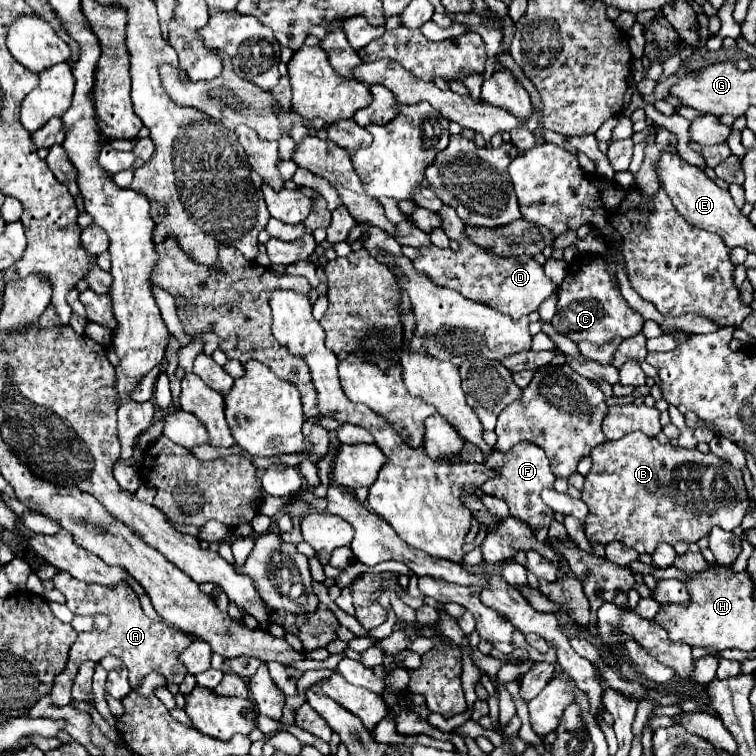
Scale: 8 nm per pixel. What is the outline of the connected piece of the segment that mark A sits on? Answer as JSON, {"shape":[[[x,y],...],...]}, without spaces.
{"shape":[[[58,573],[52,579],[54,587],[66,597],[66,607],[76,615],[95,616],[96,613],[104,613],[110,617],[109,632],[98,632],[92,630],[90,632],[81,632],[70,648],[70,657],[68,657],[68,665],[64,669],[64,673],[60,673],[54,681],[52,687],[52,703],[56,707],[64,707],[70,703],[70,687],[72,681],[76,677],[78,671],[78,663],[80,661],[100,661],[106,655],[114,655],[118,659],[124,661],[124,665],[130,671],[130,685],[136,687],[140,679],[144,679],[150,671],[158,671],[166,677],[166,681],[180,685],[182,679],[186,677],[186,669],[184,665],[180,665],[180,651],[184,651],[190,643],[192,637],[188,633],[180,633],[180,629],[172,629],[164,623],[152,623],[142,607],[138,597],[134,595],[132,587],[126,583],[118,583],[116,587],[102,587],[102,585],[88,585],[70,577],[70,573]]]}

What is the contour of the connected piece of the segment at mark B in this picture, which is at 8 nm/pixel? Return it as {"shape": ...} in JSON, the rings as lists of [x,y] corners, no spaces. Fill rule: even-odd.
{"shape":[[[630,433],[618,441],[606,441],[604,445],[598,445],[590,453],[594,465],[584,481],[582,501],[588,505],[590,513],[586,519],[586,537],[590,543],[602,543],[608,545],[612,541],[620,541],[638,553],[652,555],[658,547],[658,543],[676,545],[680,541],[684,543],[696,543],[698,539],[706,537],[712,527],[722,529],[734,529],[742,523],[744,513],[748,509],[748,493],[742,481],[740,469],[734,473],[730,471],[730,463],[706,453],[698,459],[698,465],[702,471],[714,469],[720,473],[726,473],[724,477],[718,477],[716,481],[696,481],[696,463],[694,463],[694,449],[682,449],[660,445],[656,439],[646,437],[644,433]]]}

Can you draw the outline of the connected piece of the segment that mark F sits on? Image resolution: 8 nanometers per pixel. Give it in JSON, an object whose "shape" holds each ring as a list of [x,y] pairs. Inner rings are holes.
{"shape":[[[520,443],[520,445],[514,445],[510,451],[506,451],[503,460],[504,466],[496,469],[498,481],[486,481],[480,489],[498,499],[504,499],[510,507],[510,515],[528,523],[532,529],[536,529],[536,531],[542,527],[548,529],[550,523],[554,521],[554,511],[548,505],[544,505],[544,501],[540,499],[540,491],[544,487],[552,487],[552,483],[556,481],[556,477],[550,471],[548,457],[544,455],[544,451],[538,445]]]}

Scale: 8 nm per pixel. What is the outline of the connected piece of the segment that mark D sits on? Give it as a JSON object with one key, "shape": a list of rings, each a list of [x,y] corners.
{"shape":[[[432,245],[420,251],[422,257],[414,261],[414,269],[432,279],[434,285],[454,289],[466,299],[490,305],[512,319],[530,315],[556,291],[556,285],[544,273],[544,267],[532,257],[492,257],[476,245],[460,245],[458,251]]]}

